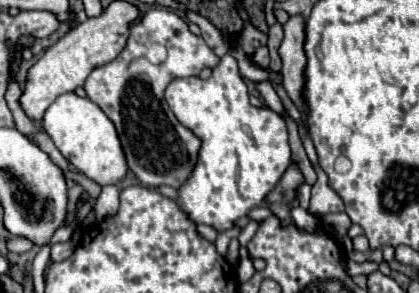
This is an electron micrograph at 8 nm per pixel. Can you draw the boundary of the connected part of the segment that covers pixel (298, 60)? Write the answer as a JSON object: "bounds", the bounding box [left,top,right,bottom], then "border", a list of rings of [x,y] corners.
{"bounds":[279,16,307,110],"border":[[[291,16],[283,26],[285,36],[279,46],[279,58],[283,62],[281,68],[283,86],[299,110],[303,110],[301,90],[303,90],[303,68],[307,62],[307,58],[303,56],[303,40],[305,40],[303,24],[305,20],[301,16]]]}

